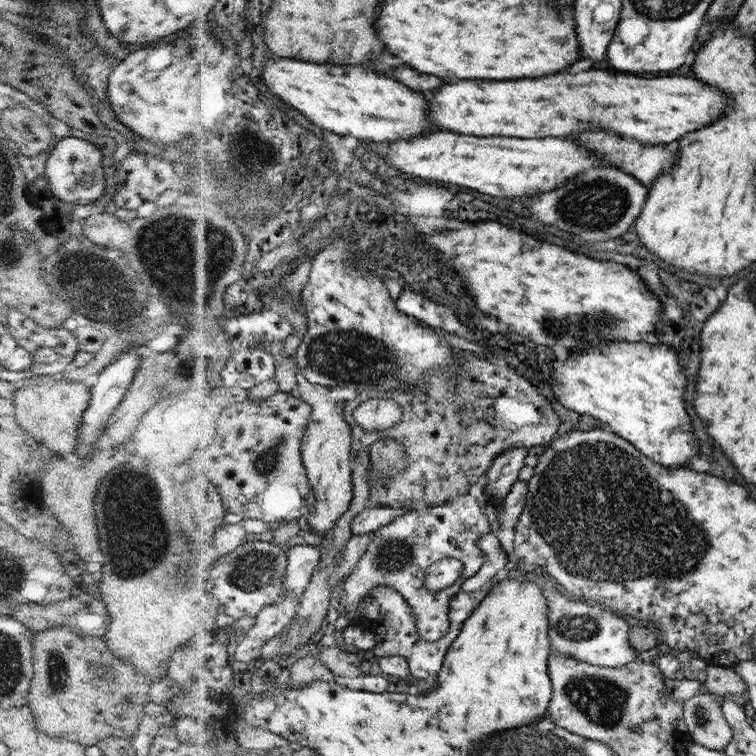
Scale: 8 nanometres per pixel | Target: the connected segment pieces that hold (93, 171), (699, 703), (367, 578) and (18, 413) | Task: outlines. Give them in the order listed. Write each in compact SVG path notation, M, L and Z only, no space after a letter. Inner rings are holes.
M77 137L58 141L46 162L45 178L50 193L68 204L84 206L96 202L106 189L102 151L94 142Z
M702 691L684 701L683 714L693 742L720 752L732 741L733 732L716 700L717 696Z
M469 494L454 497L442 506L418 506L418 509L400 515L392 523L372 533L374 541L344 585L345 593L341 600L340 613L350 620L350 625L366 624L362 618L362 608L366 602L364 598L372 598L378 586L392 586L405 594L414 606L416 628L418 634L422 634L422 639L428 642L442 640L450 630L450 621L447 620L448 600L461 590L462 582L474 576L486 561L476 539L490 530L490 522L483 508L476 498ZM445 558L458 559L464 563L462 576L454 585L440 592L430 592L426 588L428 569Z
M44 374L44 376L30 376L25 379L24 384L16 388L16 392L12 396L15 405L15 417L20 425L34 440L40 444L50 448L52 452L56 452L61 457L72 458L76 453L76 440L80 434L80 426L82 426L82 415L85 414L91 400L91 388L86 384L69 378L61 378L57 380L52 375Z

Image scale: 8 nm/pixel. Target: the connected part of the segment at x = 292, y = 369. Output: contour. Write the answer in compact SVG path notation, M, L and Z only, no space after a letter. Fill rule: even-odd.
M296 356L282 359L277 366L277 381L280 390L292 393L307 400L315 407L312 414L310 426L303 444L304 462L308 468L308 476L312 482L312 488L316 490L318 502L316 511L309 516L309 524L318 534L327 535L328 532L336 528L338 520L350 510L352 500L354 500L354 484L352 483L353 458L352 455L352 426L344 418L343 402L328 400L328 394L332 386L322 386L322 384L312 384L304 374Z

